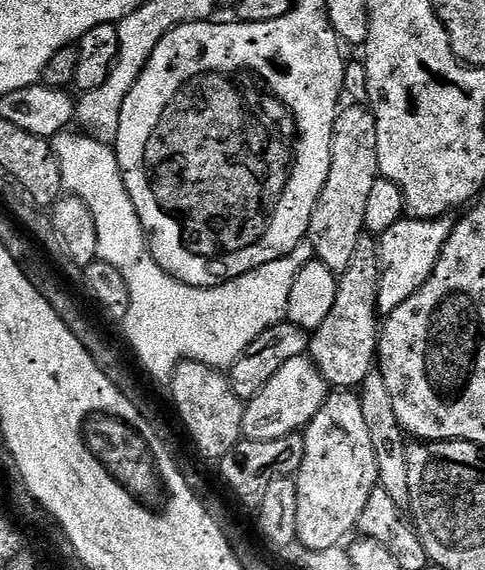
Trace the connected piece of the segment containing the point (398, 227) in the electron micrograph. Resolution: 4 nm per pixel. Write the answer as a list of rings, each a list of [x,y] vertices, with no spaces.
[[[403,217],[392,229],[388,229],[377,240],[378,261],[382,264],[382,276],[378,286],[378,314],[385,317],[393,313],[412,293],[416,293],[428,281],[440,261],[440,253],[454,232],[455,220],[450,217],[441,219],[411,219]]]

